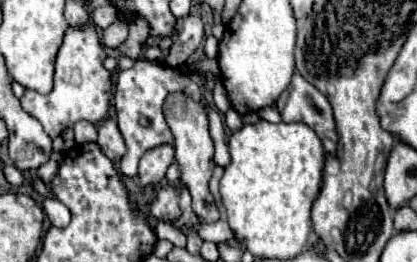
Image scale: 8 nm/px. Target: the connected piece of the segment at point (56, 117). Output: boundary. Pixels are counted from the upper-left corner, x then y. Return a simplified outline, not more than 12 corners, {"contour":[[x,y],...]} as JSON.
{"contour":[[92,21],[68,27],[52,93],[22,109],[52,139],[80,119],[102,121],[112,95]]}

